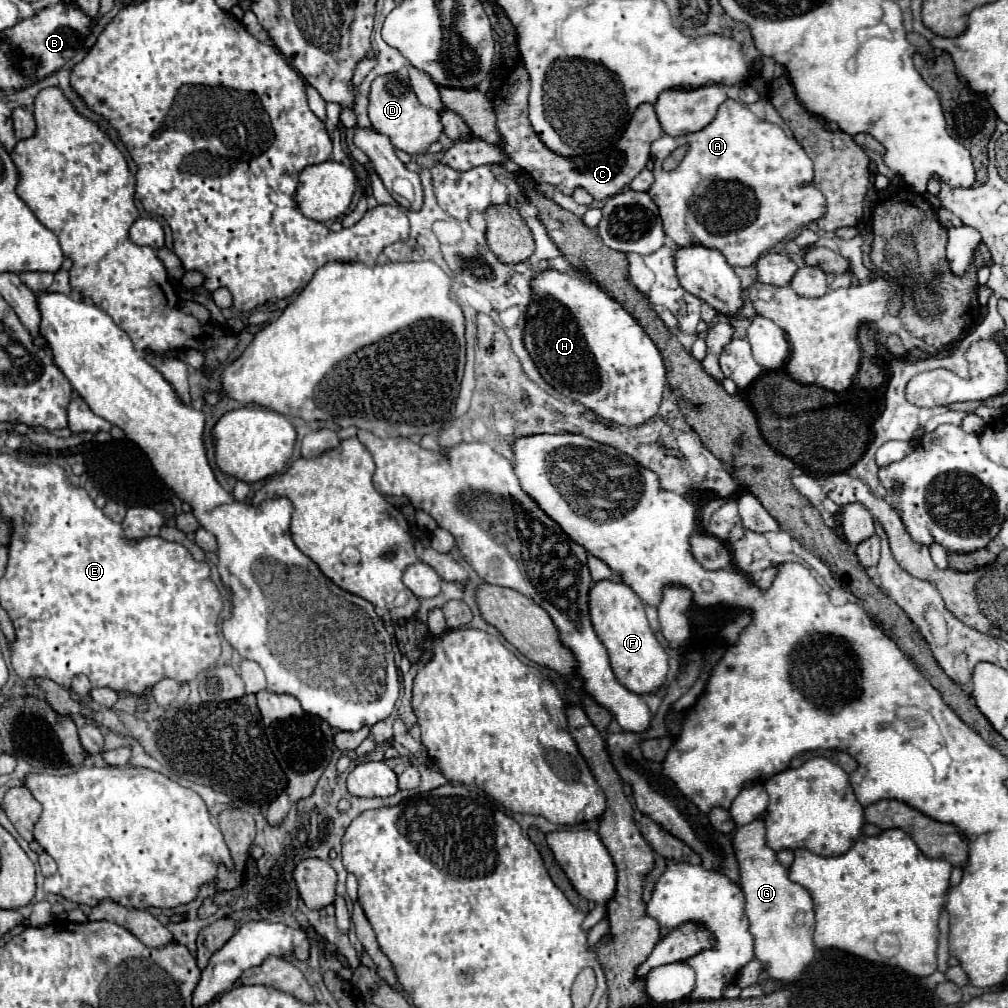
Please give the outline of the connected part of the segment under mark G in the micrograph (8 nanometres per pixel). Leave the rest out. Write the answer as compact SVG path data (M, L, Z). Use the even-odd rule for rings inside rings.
M754 819L748 825L742 825L734 833L734 851L736 859L740 865L740 887L744 889L746 895L746 913L750 917L750 931L754 933L756 939L756 959L762 963L764 971L768 973L770 979L780 981L780 983L794 983L802 977L804 969L812 963L814 959L814 943L812 943L812 933L814 933L814 909L812 909L812 899L808 891L788 879L788 871L778 863L776 853L766 845L764 839L764 821Z

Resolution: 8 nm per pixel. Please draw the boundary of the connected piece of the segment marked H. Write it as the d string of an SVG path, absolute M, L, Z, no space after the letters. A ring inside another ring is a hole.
M556 269L544 271L538 279L532 281L534 301L526 313L526 333L524 345L530 351L534 363L538 365L542 377L564 397L586 405L600 417L626 425L638 427L652 419L658 413L662 391L666 387L664 363L662 355L652 343L652 339L644 333L644 329L636 323L636 319L616 303L604 289L596 283L588 281L582 273L576 277L560 273Z

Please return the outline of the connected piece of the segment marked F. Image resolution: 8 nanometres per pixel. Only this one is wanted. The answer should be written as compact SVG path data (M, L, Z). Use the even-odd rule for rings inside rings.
M594 583L590 589L590 617L598 639L608 649L616 679L632 693L656 693L668 675L668 655L648 625L642 599L626 583Z

